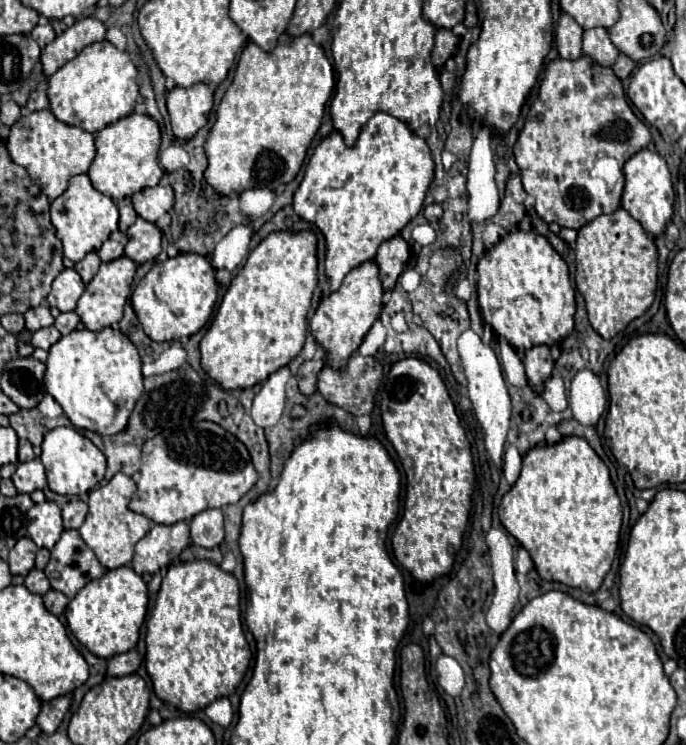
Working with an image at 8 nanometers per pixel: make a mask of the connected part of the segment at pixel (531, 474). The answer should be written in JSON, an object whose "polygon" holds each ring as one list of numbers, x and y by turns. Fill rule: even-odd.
{"polygon":[[569,436,553,446,535,446,525,454,519,480,499,504,499,520,505,530,531,554,535,570,543,580,561,582,593,594,601,586,617,554,621,504,603,460,583,438]]}

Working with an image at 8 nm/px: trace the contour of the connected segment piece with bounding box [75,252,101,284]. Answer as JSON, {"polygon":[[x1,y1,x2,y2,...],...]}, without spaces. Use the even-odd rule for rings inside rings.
{"polygon":[[89,252,83,260,79,260,79,262,75,264,75,270,79,272,79,276,83,278,83,282,87,284,87,282,95,276,95,272,99,270,99,264,101,264,101,260,99,260,97,252]]}

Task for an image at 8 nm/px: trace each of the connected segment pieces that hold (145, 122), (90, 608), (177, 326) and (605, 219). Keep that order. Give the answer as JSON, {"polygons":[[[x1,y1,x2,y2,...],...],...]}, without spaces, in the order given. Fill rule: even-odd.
{"polygons":[[[129,114,127,118,109,124,107,128,95,134,97,154,87,172,89,180,93,182,93,188,113,200,121,200,133,196,135,192,147,186,157,186,163,176,163,170,157,160,159,144,159,124,147,114]],[[131,566,107,570,101,578,91,580,65,608,67,624,73,636,95,656,109,658,135,648,139,628,147,614,147,584]],[[179,254,165,262,155,262,131,296,133,310,145,334,155,342,181,340,197,334,213,314,215,302,215,270,211,268,209,260,199,254]],[[623,208,609,216,597,216,577,232,575,284,587,302,593,330,611,340,629,322,643,316,655,300,657,288,657,248,643,226]]]}

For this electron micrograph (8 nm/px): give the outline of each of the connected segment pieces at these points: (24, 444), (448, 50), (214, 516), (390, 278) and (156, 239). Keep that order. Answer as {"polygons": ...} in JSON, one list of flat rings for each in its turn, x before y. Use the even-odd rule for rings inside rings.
{"polygons":[[[25,438,19,439,18,461,27,462,27,460,33,460,33,458,35,458,35,454,33,454,31,444]],[[437,30,435,32,435,46,431,52,431,60,435,66,443,66,455,52,459,38,451,30]],[[203,510,191,520,191,540,201,548,215,548,223,542,223,514,221,510]],[[395,236,379,246,375,262,379,266,379,280,385,292,393,290,399,274,407,266,407,260,409,260,409,244,401,236]],[[137,218,135,224,127,230,129,242,125,246,125,256,131,258,135,264,145,264,155,260,161,252,161,232,155,224]]]}

